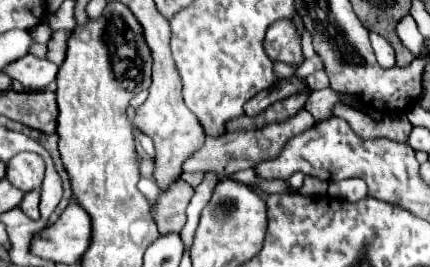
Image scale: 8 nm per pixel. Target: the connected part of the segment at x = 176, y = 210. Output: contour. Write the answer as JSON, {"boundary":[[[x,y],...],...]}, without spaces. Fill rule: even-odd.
{"boundary":[[[175,180],[161,190],[155,204],[151,204],[151,216],[161,234],[181,232],[185,226],[185,208],[193,196],[193,188],[185,180]]]}

